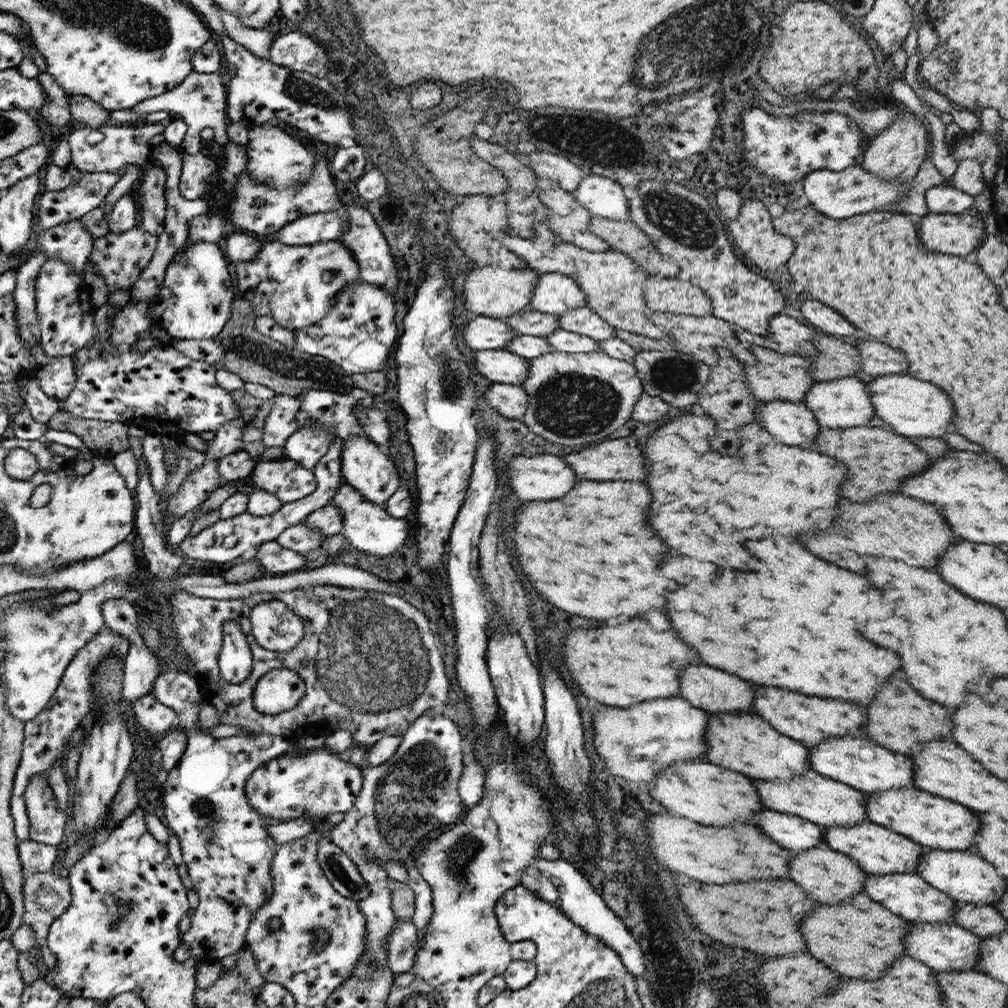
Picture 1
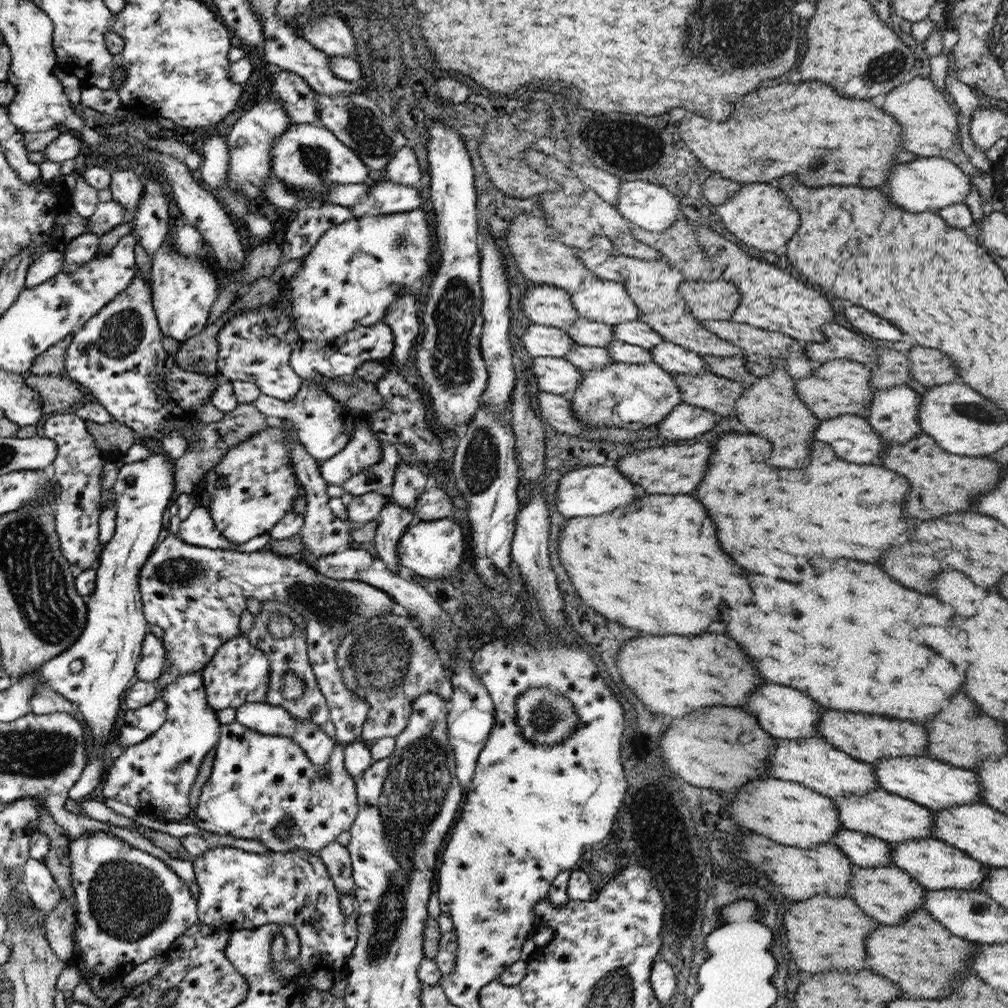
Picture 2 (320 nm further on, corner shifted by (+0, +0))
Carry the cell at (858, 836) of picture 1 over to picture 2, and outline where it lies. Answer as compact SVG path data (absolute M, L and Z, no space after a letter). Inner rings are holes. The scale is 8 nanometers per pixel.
M926 838L922 840L904 841L894 843L893 845L893 864L901 868L905 873L910 874L920 885L925 886L927 890L980 890L981 882L986 878L988 866L978 862L969 854L955 849L953 846L942 842L936 838Z

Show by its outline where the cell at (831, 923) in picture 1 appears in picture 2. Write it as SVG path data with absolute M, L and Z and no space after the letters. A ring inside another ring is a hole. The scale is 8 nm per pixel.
M918 909L900 924L880 926L868 936L866 962L912 998L944 998L954 990L956 976L970 974L969 959L974 946L977 943L958 938L929 912Z

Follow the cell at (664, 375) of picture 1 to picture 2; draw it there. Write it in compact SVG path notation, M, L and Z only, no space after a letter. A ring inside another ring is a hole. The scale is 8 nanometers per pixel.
M710 370L700 374L673 373L682 402L716 413L719 417L735 415L737 400L743 395L743 383L724 378Z

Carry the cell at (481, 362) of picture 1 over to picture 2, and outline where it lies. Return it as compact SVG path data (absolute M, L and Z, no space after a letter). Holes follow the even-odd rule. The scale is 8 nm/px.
M537 357L532 359L531 373L534 374L541 392L570 396L583 379L583 371L564 357Z

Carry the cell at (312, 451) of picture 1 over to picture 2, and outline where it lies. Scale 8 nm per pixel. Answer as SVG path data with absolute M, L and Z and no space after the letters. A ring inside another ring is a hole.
M382 321L372 326L358 326L358 328L342 334L342 336L330 341L328 344L325 344L325 342L313 344L301 339L300 343L292 350L290 360L294 371L302 379L300 390L290 400L280 400L279 398L274 398L274 396L260 393L260 396L253 403L266 416L291 421L291 424L295 427L298 440L304 446L306 452L319 463L326 462L334 457L335 454L342 452L343 448L348 444L355 423L353 422L354 413L351 409L345 407L343 403L336 402L330 394L326 394L324 390L321 390L323 382L325 380L334 380L337 376L355 374L355 371L363 362L381 362L384 358L393 354L394 346L395 338L392 329Z

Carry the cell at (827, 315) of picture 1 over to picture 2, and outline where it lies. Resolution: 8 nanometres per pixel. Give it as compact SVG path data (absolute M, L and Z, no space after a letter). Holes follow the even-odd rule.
M860 306L844 308L843 314L846 316L846 322L850 322L850 326L854 326L858 333L861 332L872 336L872 338L887 340L890 343L907 338L900 332L900 329L892 326L888 320L884 320L884 318L868 312Z

